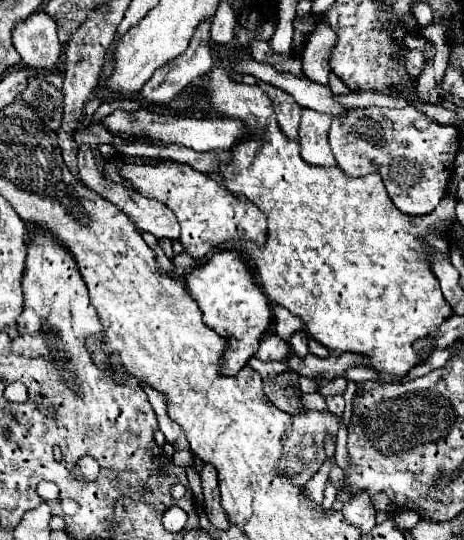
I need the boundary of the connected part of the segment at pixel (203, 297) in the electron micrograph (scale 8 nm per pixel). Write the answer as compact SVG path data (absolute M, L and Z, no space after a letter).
M221 250L213 254L203 266L191 270L187 276L187 290L197 300L203 312L203 322L209 324L209 328L223 336L229 344L223 356L221 374L237 374L239 368L243 368L257 352L261 336L273 324L275 302L265 296L265 292L255 282L251 268L235 250Z

